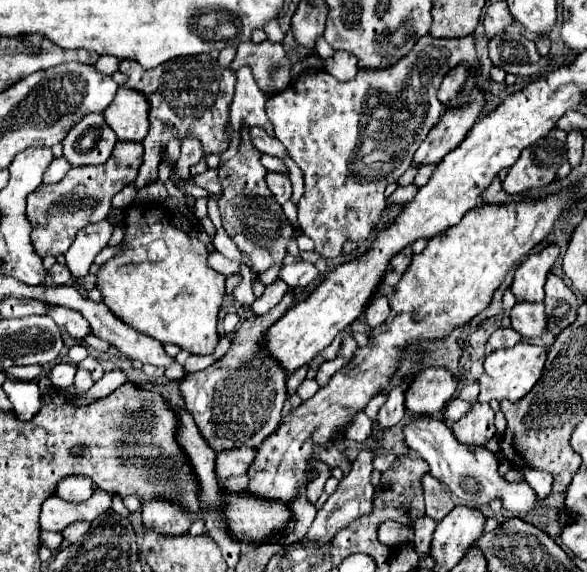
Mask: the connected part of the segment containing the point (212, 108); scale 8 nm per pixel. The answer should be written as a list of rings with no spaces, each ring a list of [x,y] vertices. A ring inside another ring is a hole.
[[[210,55],[180,57],[168,63],[162,63],[154,69],[142,69],[138,63],[120,61],[120,71],[128,75],[128,87],[144,93],[150,101],[150,133],[142,141],[144,145],[144,163],[136,179],[136,187],[144,187],[150,179],[158,177],[160,153],[166,147],[172,135],[196,135],[202,141],[204,153],[224,153],[228,149],[228,135],[224,131],[228,123],[228,111],[234,95],[236,73],[228,67],[222,67]]]

